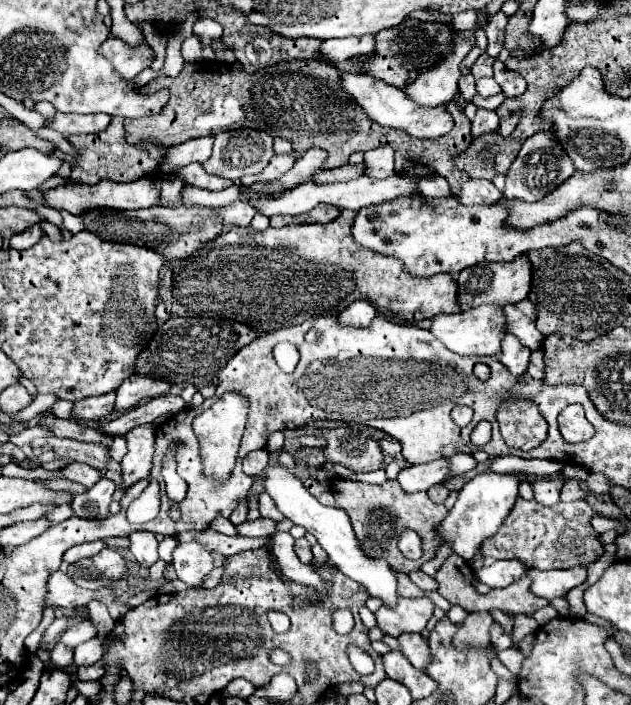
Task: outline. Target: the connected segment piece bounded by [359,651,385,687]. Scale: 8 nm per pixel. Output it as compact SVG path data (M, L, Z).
M373 651L373 661L375 661L375 671L373 671L373 675L371 677L361 677L359 675L359 681L363 681L367 687L375 687L379 681L383 681L385 679L385 671L383 671L383 663L381 663L381 655L377 655L375 651Z

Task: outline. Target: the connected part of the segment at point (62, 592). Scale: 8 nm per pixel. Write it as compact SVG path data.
M63 571L49 575L45 607L53 607L53 609L85 607L89 603L89 599L93 599L93 597L103 603L109 603L113 599L113 591L111 589L99 589L99 591L81 589Z

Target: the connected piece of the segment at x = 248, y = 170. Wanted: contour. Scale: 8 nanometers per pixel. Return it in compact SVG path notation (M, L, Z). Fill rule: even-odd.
M233 129L233 131L221 131L215 135L215 143L213 143L213 155L203 163L203 169L207 173L225 177L225 179L239 179L245 175L257 175L261 173L267 163L271 161L271 157L275 155L273 149L273 137L269 133L257 131L257 129Z

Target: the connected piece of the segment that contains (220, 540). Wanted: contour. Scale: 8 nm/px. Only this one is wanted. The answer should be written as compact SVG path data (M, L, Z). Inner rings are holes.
M215 531L215 549L213 551L219 551L227 557L239 553L239 551L245 551L245 549L263 549L263 547L269 547L273 545L273 539L257 539L257 537L227 537L223 533L217 533Z

